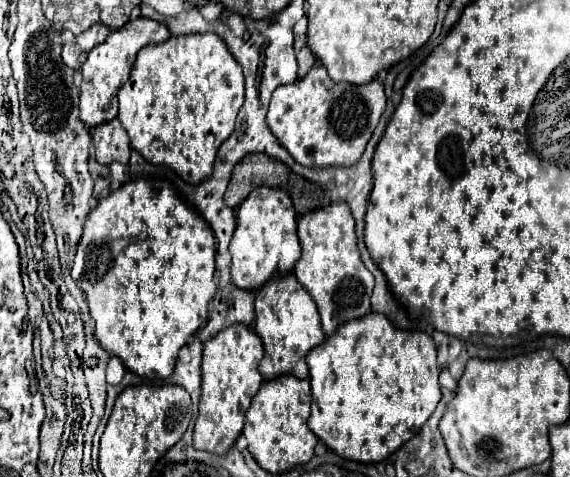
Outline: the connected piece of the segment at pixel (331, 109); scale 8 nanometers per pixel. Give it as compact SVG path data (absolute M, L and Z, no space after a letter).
M316 64L304 78L274 90L266 122L296 162L310 168L352 166L360 160L384 108L384 86L378 80L364 86L332 82L326 68Z

